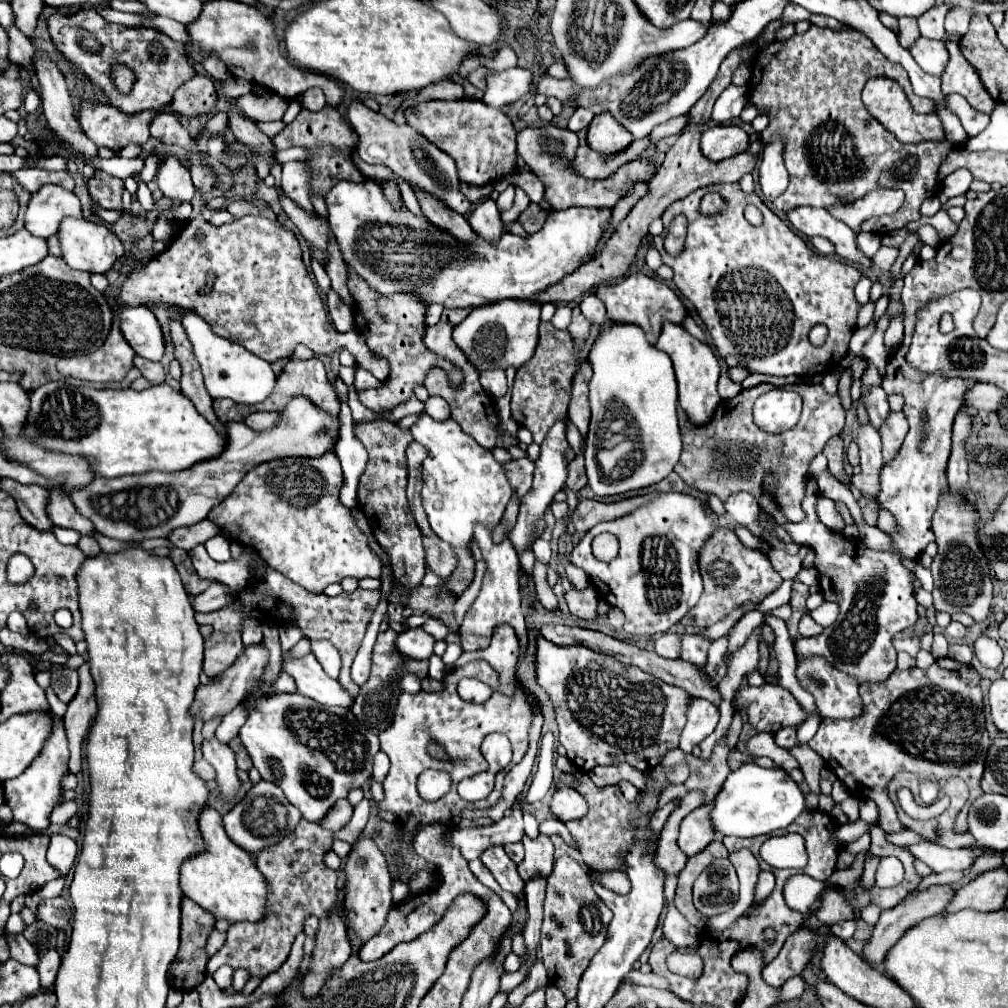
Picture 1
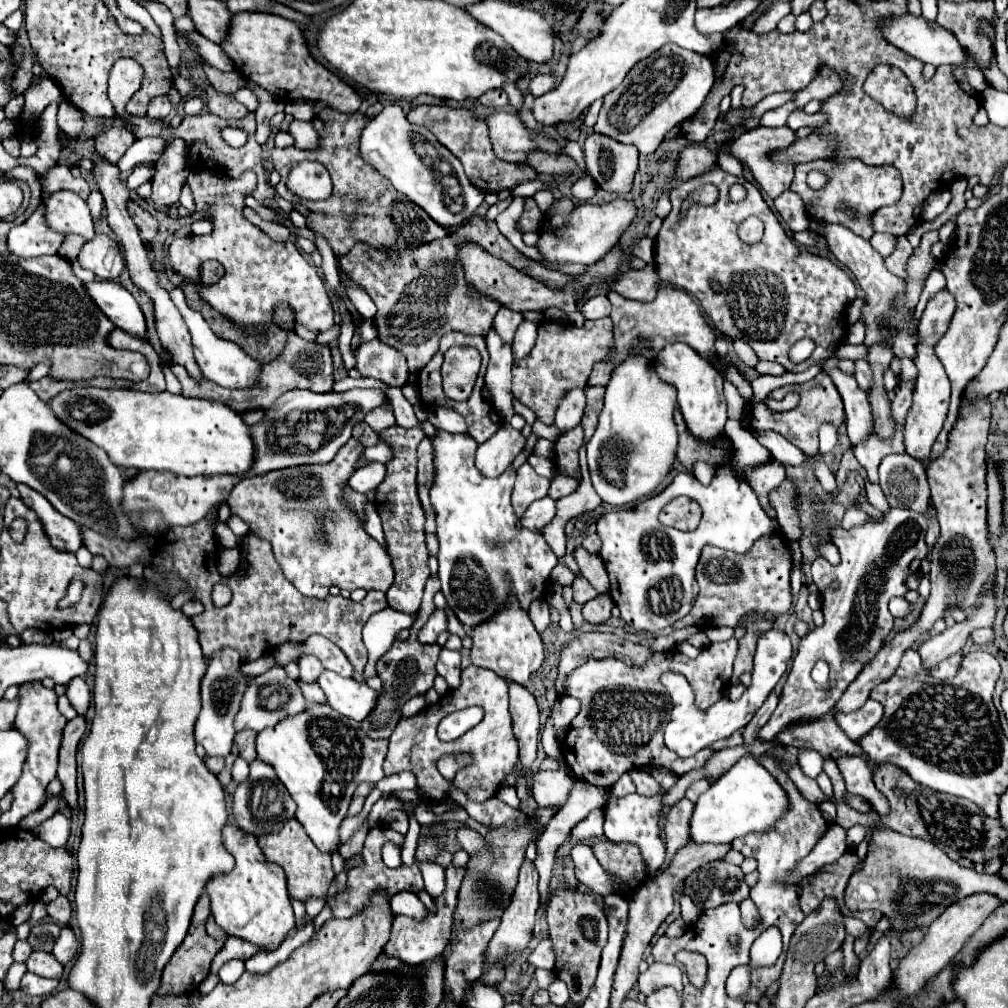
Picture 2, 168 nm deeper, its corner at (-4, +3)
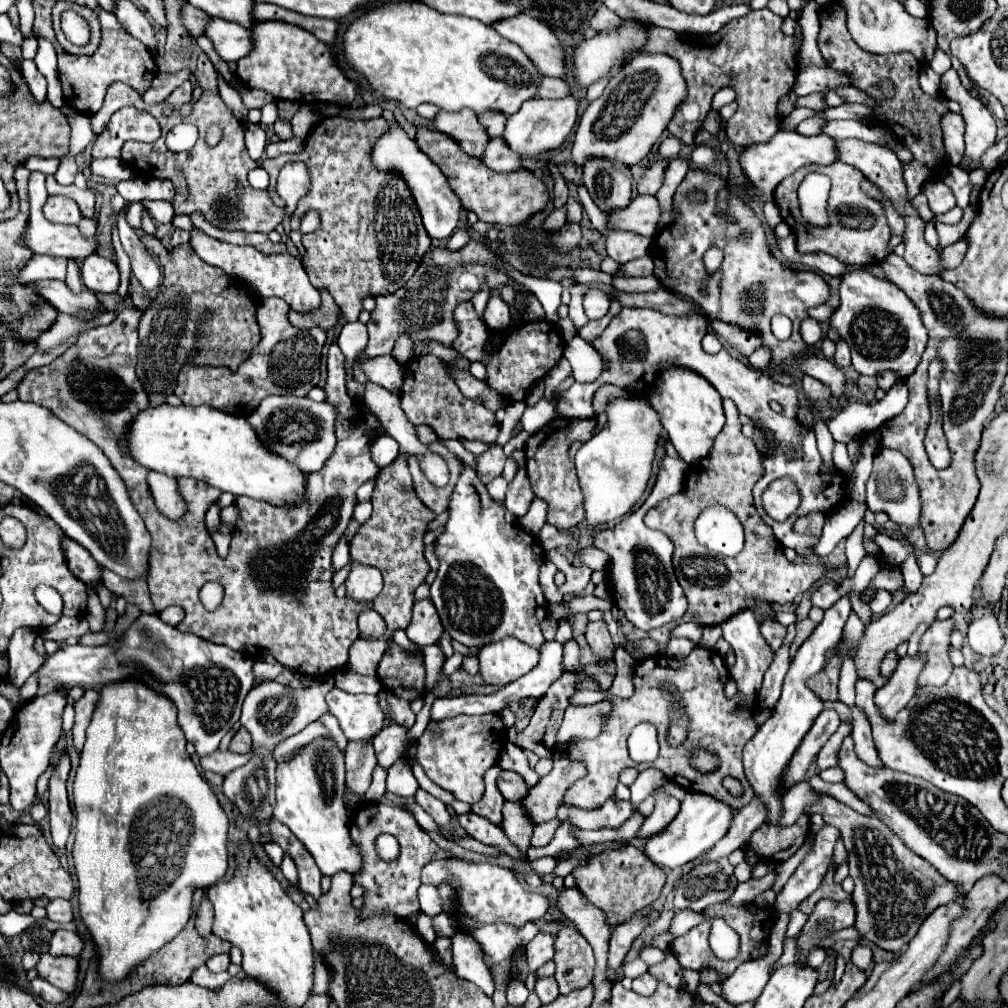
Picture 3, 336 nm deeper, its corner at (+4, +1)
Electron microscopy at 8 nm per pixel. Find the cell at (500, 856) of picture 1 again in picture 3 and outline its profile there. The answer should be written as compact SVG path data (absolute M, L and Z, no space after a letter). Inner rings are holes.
M418 790L416 792L416 802L424 808L424 812L428 812L432 816L432 820L438 824L438 826L448 826L450 824L450 812L446 810L446 804L440 802L438 798L430 796L426 790Z

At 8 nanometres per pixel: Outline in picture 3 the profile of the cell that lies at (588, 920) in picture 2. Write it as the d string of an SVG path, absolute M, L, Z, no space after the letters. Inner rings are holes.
M560 924L560 932L556 936L554 962L556 962L554 976L560 986L560 994L568 994L592 982L594 976L592 946L582 934L578 934L568 924Z

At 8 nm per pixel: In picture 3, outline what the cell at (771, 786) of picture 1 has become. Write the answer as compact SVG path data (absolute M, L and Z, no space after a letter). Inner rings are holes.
M688 792L686 798L682 800L682 808L676 814L676 818L660 834L648 836L644 854L656 866L664 866L664 868L684 866L686 862L690 862L690 860L698 858L700 854L708 852L728 832L732 818L734 818L732 808L728 808L724 802L720 802L720 800L716 800L708 794Z

